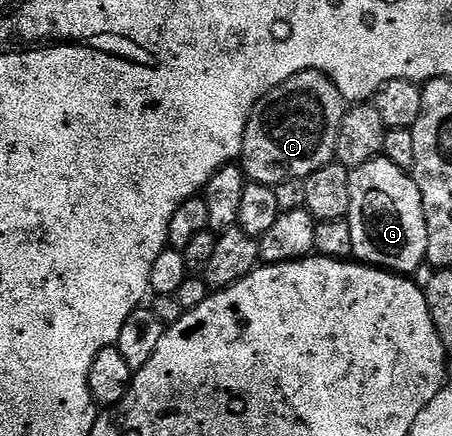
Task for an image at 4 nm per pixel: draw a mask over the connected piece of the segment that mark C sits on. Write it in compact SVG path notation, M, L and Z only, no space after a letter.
M303 71L287 79L262 97L251 111L243 135L243 147L239 164L249 181L275 186L291 179L304 179L319 171L336 158L335 143L339 139L339 123L343 123L347 103L339 95L339 87L327 75L319 71Z

